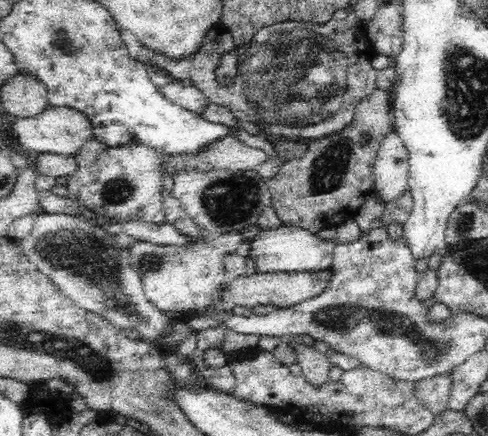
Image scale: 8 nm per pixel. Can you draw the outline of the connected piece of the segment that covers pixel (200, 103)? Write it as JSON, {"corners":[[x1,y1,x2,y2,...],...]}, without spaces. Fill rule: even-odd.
{"corners":[[174,81,162,87,164,94,176,104,202,114,213,103,204,90,189,84,187,81]]}

